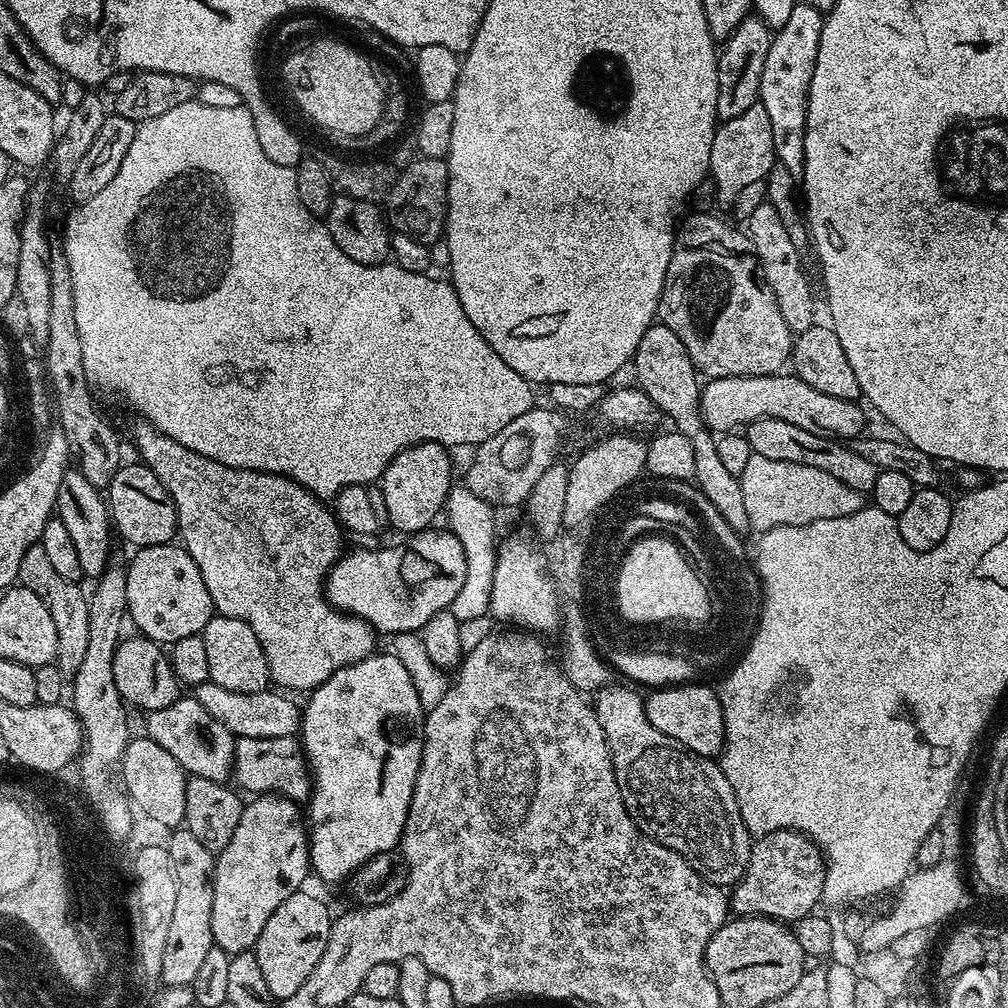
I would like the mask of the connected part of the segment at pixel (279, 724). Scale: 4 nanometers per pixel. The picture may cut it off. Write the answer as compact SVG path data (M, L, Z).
M209 682L195 685L194 698L212 718L218 718L218 722L222 722L222 726L226 726L226 730L230 730L237 738L282 738L296 736L300 730L301 705L296 705L291 695L280 690L239 692Z

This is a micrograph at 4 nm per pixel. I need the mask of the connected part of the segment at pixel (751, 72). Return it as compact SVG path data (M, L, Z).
M749 16L723 41L717 57L718 102L716 115L719 121L736 118L759 99L762 68L765 66L769 42L772 37L768 25L756 16Z

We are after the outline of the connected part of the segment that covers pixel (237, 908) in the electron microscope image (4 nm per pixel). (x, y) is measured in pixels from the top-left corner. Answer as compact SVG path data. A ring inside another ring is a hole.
M260 794L249 799L244 806L242 818L234 830L234 838L216 856L216 873L214 874L214 914L210 918L212 942L224 954L235 954L255 949L258 934L262 926L270 919L270 914L290 898L290 894L305 887L304 879L310 876L308 845L310 837L306 827L306 816L297 801L279 794Z

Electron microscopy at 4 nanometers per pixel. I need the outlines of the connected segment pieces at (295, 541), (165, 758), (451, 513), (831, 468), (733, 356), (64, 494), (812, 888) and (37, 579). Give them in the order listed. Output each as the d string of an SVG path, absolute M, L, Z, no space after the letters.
M139 423L132 428L132 440L140 455L137 457L154 470L158 482L172 495L179 539L198 570L202 570L202 582L210 590L213 609L221 616L246 622L254 630L258 642L262 642L273 685L292 694L308 694L326 682L334 670L373 655L372 647L378 639L373 627L333 607L325 595L328 572L340 559L346 539L335 511L325 501L289 476L222 466L222 462L214 462L214 458L206 458L206 454L182 446L182 442L174 442L174 438L162 434L154 425Z
M147 738L129 739L126 750L124 751L124 758L118 765L119 771L124 771L124 780L122 776L122 788L126 793L129 801L137 809L140 808L153 820L156 824L161 824L167 830L175 829L177 826L183 825L184 811L186 810L186 782L188 776L181 764L172 757L168 751L162 750L162 746L158 746L158 742L149 740Z
M466 486L453 487L452 491L448 493L447 512L447 527L462 544L466 558L466 580L462 585L462 590L458 591L458 596L454 598L450 611L454 614L454 618L461 621L482 618L489 615L491 606L491 587L494 581L498 547L495 516L497 513L494 511L493 505L478 498L478 494L474 494Z
M762 418L755 420L753 424L747 425L746 435L752 454L761 456L762 458L771 458L773 462L794 462L802 466L814 466L814 470L826 470L826 474L831 474L834 478L838 478L838 482L846 482L846 486L850 486L850 490L871 493L874 486L874 478L878 478L880 469L874 466L874 462L862 458L862 454L854 454L854 450L847 443L841 442L830 436L819 436L816 432L810 430L802 430L802 426L790 426L790 422L782 422L782 418Z
M696 212L685 220L683 217L678 228L678 244L668 263L656 314L659 323L670 326L670 330L682 338L682 346L686 346L686 354L690 354L697 373L704 378L779 373L783 369L780 367L789 363L794 334L786 326L782 310L778 310L778 302L760 272L747 235L741 229L739 232L731 228L720 216Z
M78 470L65 472L62 486L58 486L55 515L66 526L66 534L70 534L70 542L74 542L74 550L78 553L78 562L82 565L84 576L99 578L108 568L114 541L112 517L108 515L108 505L101 489L90 486L86 478Z
M772 831L753 841L742 878L730 894L730 908L737 916L766 916L794 924L811 915L823 897L823 852L807 836L796 831Z
M38 542L30 545L26 554L22 554L22 566L18 566L16 579L19 587L29 588L38 594L46 610L50 610L50 618L54 618L54 630L58 630L58 650L54 663L65 677L74 677L78 666L82 666L82 658L86 658L86 645L90 642L89 597L79 588L81 585L77 581L62 578L62 574L54 571L46 550L42 550Z

